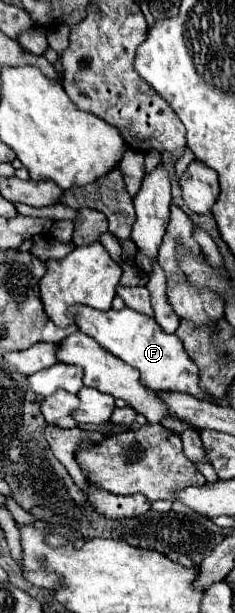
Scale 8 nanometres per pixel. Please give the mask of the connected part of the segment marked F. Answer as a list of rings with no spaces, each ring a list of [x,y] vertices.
[[[73,307],[75,321],[79,331],[93,337],[101,347],[105,347],[109,353],[119,357],[121,361],[129,363],[131,367],[139,369],[141,383],[155,391],[177,391],[177,393],[189,393],[199,399],[207,399],[215,403],[215,397],[207,391],[201,391],[199,387],[199,369],[189,359],[187,351],[183,349],[183,343],[177,335],[167,335],[153,317],[141,315],[133,309],[121,309],[121,311],[97,311],[91,307]]]

